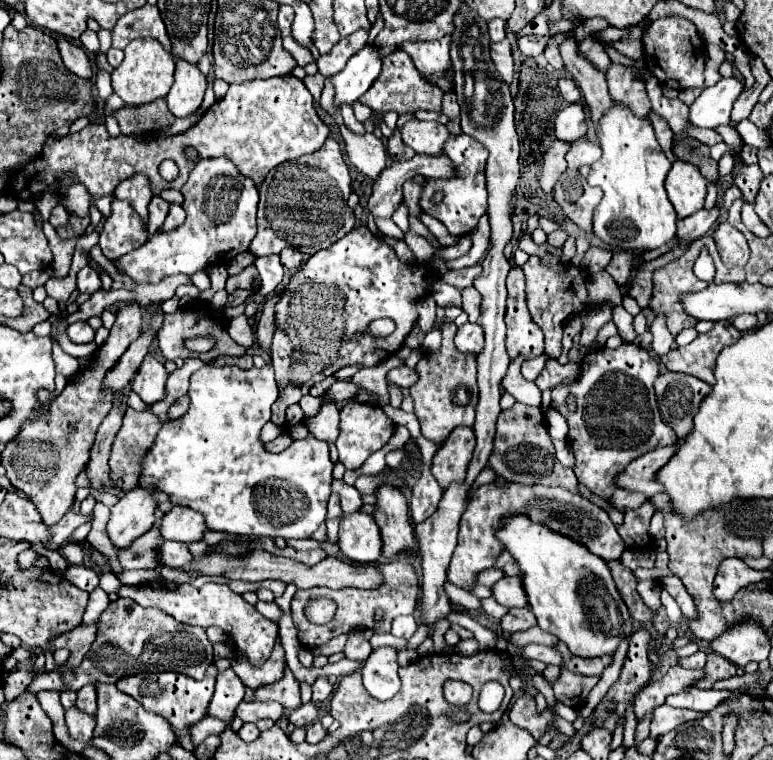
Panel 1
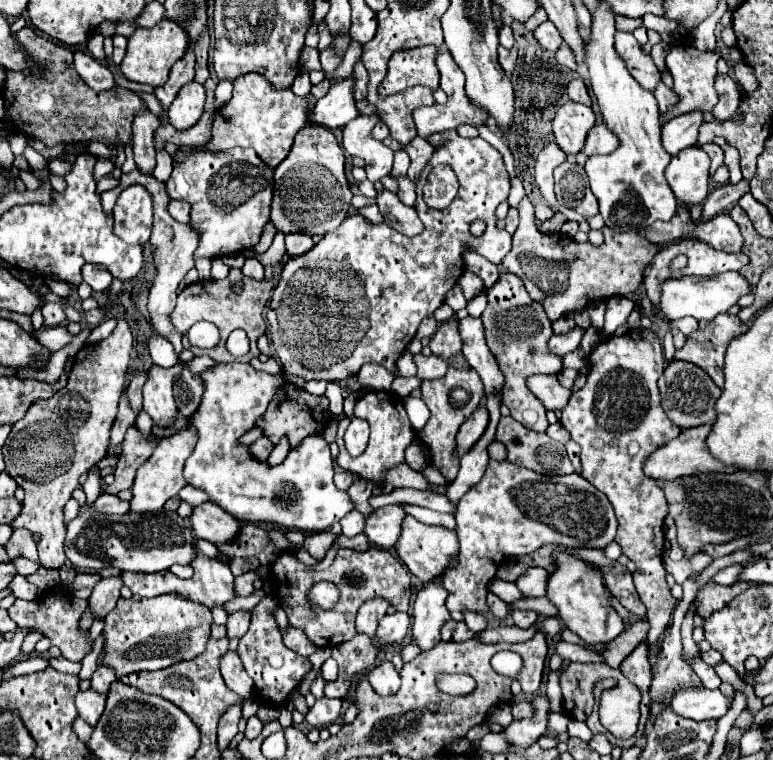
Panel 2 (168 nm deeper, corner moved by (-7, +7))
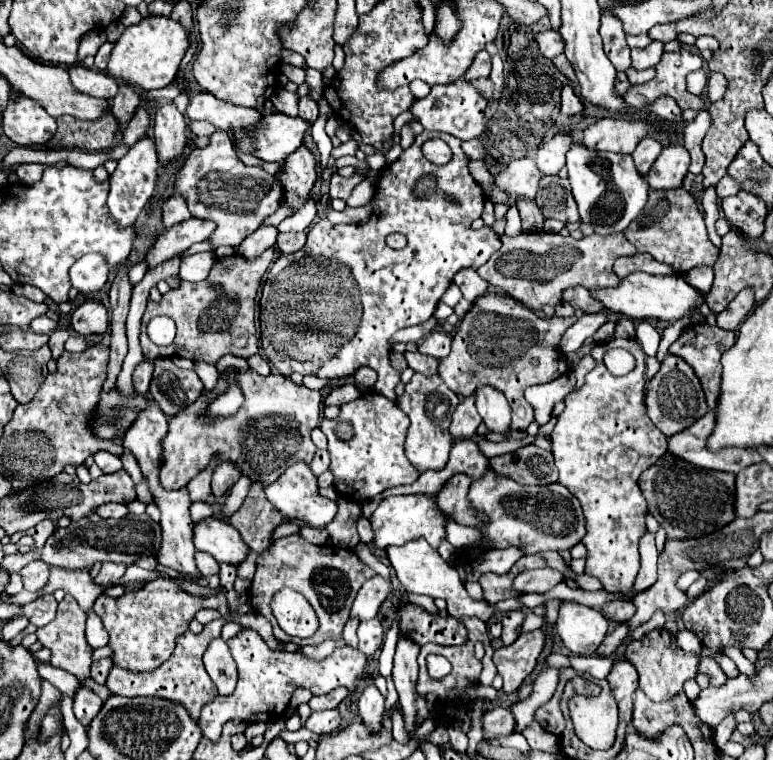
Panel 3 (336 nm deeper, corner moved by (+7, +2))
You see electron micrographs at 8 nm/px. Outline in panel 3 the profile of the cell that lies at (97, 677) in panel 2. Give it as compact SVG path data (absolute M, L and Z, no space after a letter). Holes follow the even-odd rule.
M102 658L98 662L92 664L92 680L96 680L98 684L104 684L108 678L108 672L112 668L112 660L110 658Z

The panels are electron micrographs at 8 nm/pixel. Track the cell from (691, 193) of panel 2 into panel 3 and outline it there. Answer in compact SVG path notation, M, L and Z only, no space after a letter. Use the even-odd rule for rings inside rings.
M668 144L662 148L660 156L656 158L656 162L652 164L646 180L650 184L652 190L670 190L670 188L678 188L682 186L682 178L686 176L688 172L688 166L690 166L690 154L688 150L682 146L682 144Z

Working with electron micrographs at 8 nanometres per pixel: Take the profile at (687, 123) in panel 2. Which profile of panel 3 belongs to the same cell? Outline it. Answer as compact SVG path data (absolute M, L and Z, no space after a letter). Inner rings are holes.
M646 138L646 140L642 140L642 142L636 146L636 150L632 152L632 158L634 158L636 170L638 170L642 176L648 174L650 166L654 164L654 158L658 158L660 150L662 150L662 144L660 144L658 140L654 140L654 138Z

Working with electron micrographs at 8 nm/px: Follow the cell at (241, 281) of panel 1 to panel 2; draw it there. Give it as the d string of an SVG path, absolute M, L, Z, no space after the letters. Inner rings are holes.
M230 269L228 277L222 281L198 281L188 285L180 295L178 295L178 305L172 311L172 321L174 327L180 333L186 333L190 329L190 325L194 325L196 321L212 321L218 329L220 329L220 343L214 349L198 349L194 345L190 345L190 341L184 337L182 345L184 349L190 349L194 355L208 355L212 357L216 363L232 363L232 361L250 361L254 357L260 355L256 341L258 337L266 331L266 323L264 323L264 307L270 301L270 293L272 293L274 285L272 281L256 281L256 279L248 279L242 275L240 269ZM242 283L242 291L234 293L234 285ZM234 329L244 329L248 333L250 339L250 353L246 357L234 357L226 351L226 339Z

